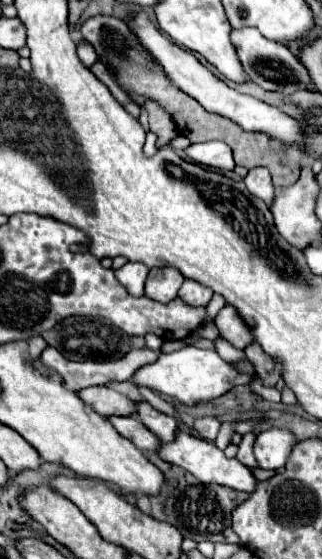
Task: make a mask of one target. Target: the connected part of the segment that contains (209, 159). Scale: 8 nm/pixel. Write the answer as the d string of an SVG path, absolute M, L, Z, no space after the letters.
M207 141L207 143L197 143L191 145L189 149L185 149L187 157L195 163L207 165L207 167L215 167L215 169L225 169L231 171L235 169L235 161L233 161L233 151L231 147L227 147L227 143L223 141Z

